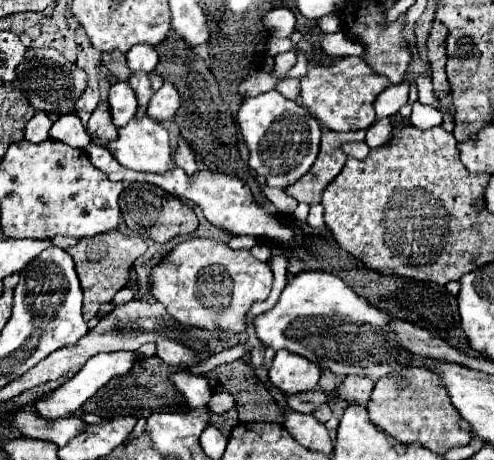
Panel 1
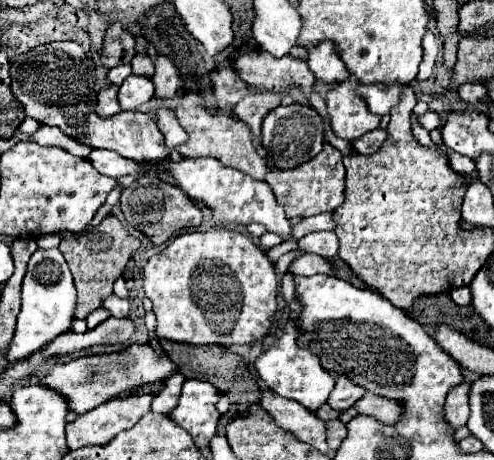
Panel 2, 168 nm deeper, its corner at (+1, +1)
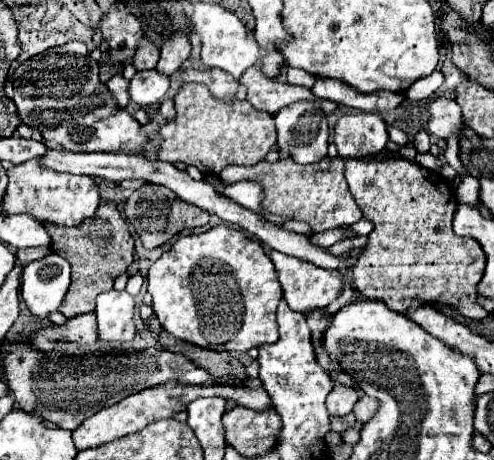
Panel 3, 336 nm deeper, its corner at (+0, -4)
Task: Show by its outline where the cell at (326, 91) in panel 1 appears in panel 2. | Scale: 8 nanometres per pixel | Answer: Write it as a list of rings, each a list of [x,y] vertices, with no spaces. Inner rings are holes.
[[[349,76],[327,96],[327,110],[331,116],[333,134],[347,142],[355,142],[365,132],[379,128],[381,122],[381,116],[369,112],[367,104],[355,94],[355,86],[359,86],[359,82]]]

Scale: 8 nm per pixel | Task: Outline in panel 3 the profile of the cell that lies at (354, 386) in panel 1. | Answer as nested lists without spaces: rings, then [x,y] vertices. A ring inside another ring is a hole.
[[[336,383],[334,389],[330,391],[328,399],[326,399],[328,413],[330,413],[330,415],[340,415],[340,417],[344,417],[344,415],[348,415],[348,413],[352,411],[352,407],[356,405],[358,399],[360,399],[360,391],[358,391],[358,389]]]

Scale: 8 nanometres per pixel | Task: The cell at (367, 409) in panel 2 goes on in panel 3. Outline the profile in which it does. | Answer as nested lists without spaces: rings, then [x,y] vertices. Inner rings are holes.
[[[368,395],[360,397],[358,403],[354,405],[354,415],[360,423],[366,423],[376,411],[378,411],[378,401],[374,397],[368,397]]]

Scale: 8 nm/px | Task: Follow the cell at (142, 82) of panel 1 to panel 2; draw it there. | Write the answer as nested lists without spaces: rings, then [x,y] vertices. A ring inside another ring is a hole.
[[[135,54],[135,58],[131,60],[131,66],[133,66],[133,74],[139,74],[139,76],[153,76],[153,62],[147,54],[139,56]]]

